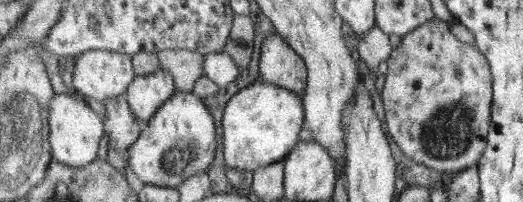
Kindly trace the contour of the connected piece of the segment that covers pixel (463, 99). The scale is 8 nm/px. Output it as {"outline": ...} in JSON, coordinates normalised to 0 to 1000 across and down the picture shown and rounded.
{"outline":[[[830,89],[830,99],[818,109],[818,119],[811,119],[795,149],[788,149],[784,168],[772,178],[765,228],[750,252],[748,282],[742,297],[742,347],[728,465],[736,540],[740,644],[748,658],[751,688],[765,718],[772,762],[788,782],[795,807],[811,812],[832,847],[845,851],[849,876],[876,861],[918,807],[925,748],[933,723],[935,639],[941,614],[945,426],[939,327],[937,307],[933,307],[933,287],[918,257],[918,243],[910,223],[883,208],[883,198],[876,198],[876,178],[868,178],[868,158],[860,153],[860,114]]]}

